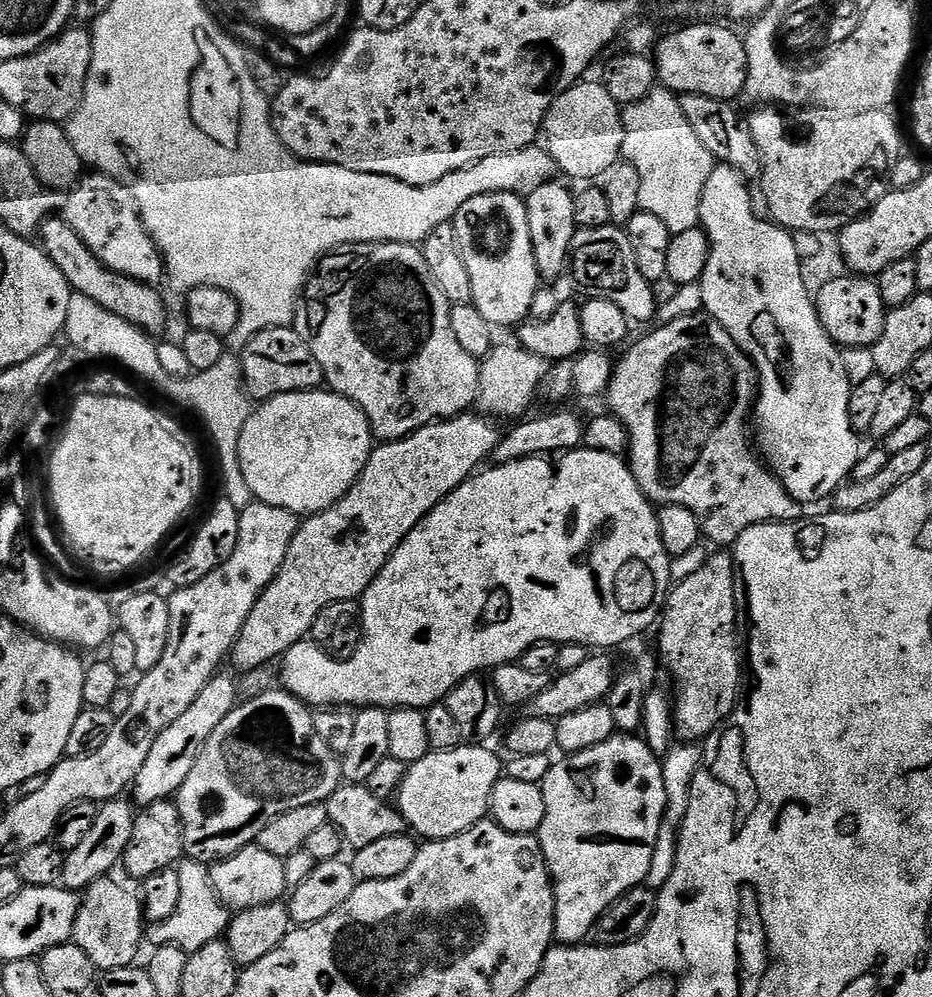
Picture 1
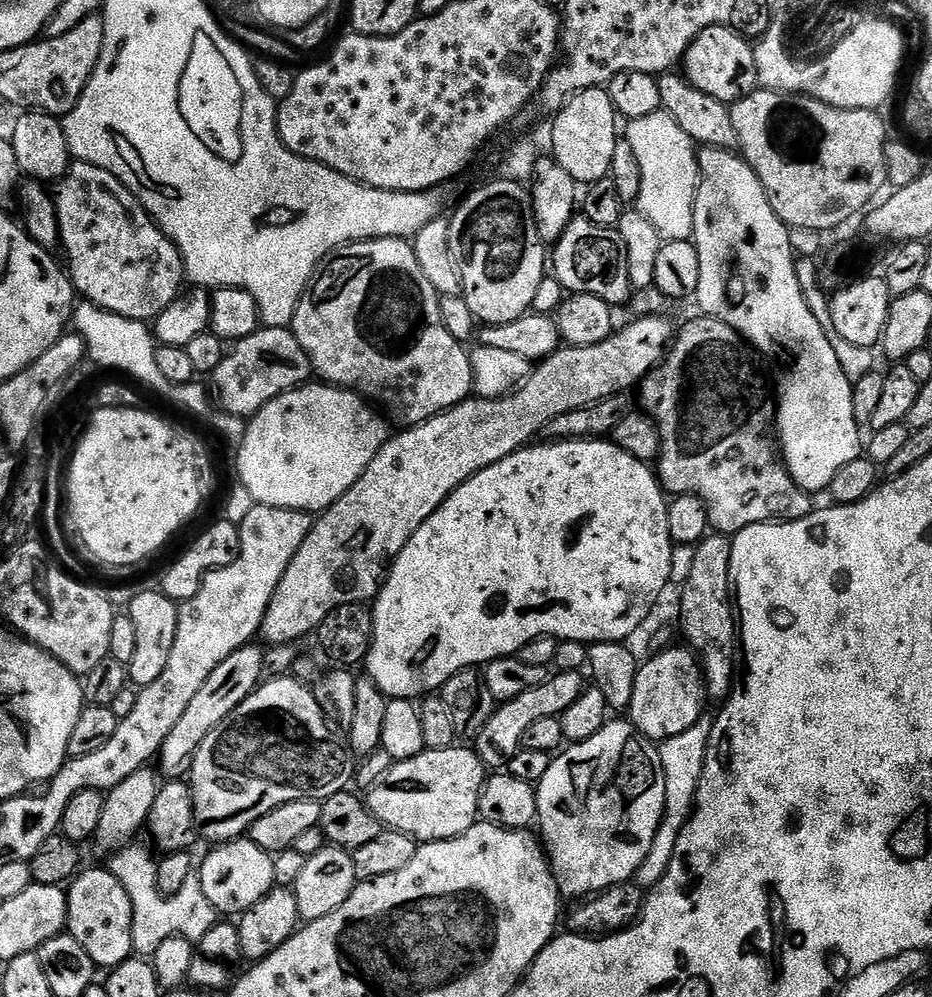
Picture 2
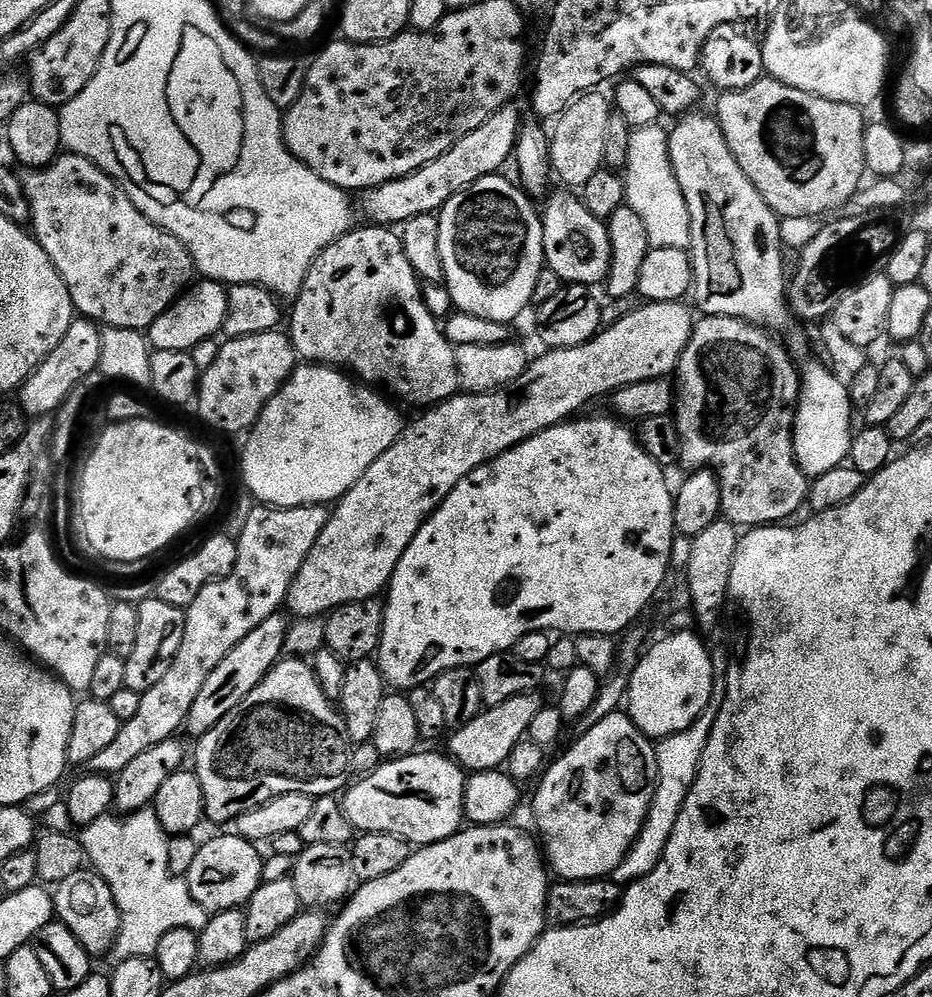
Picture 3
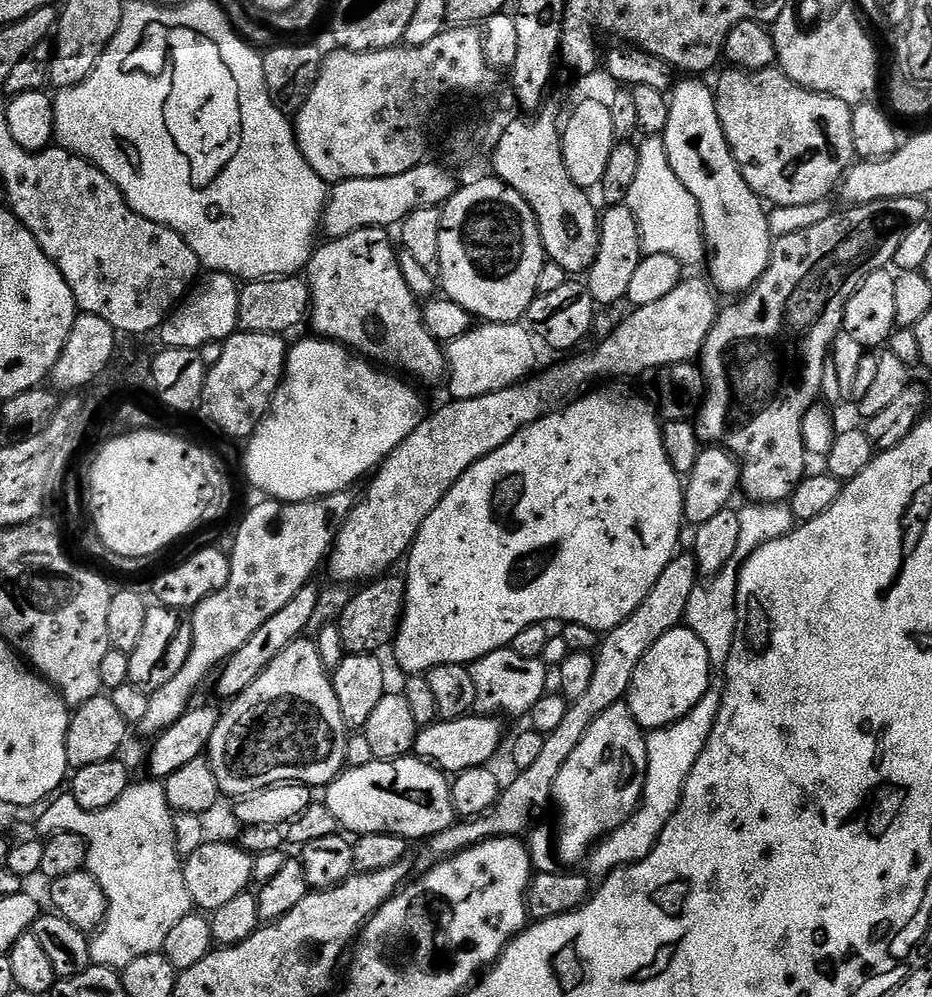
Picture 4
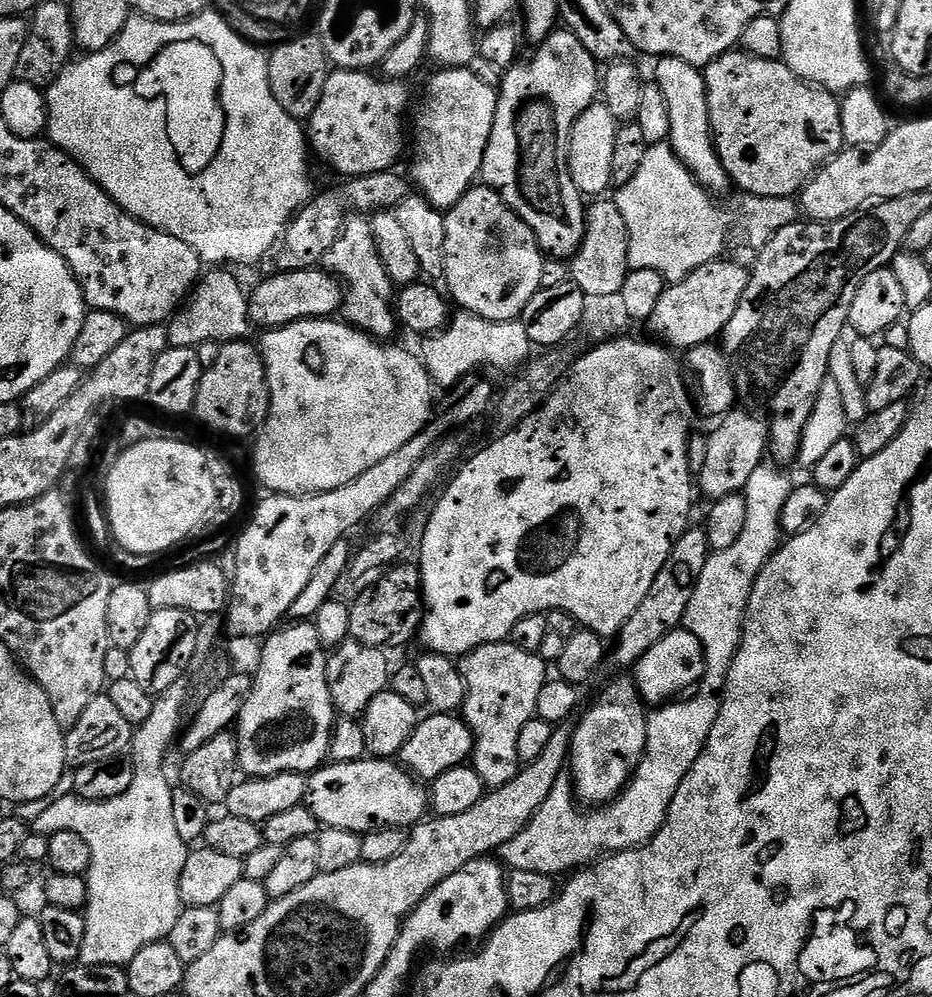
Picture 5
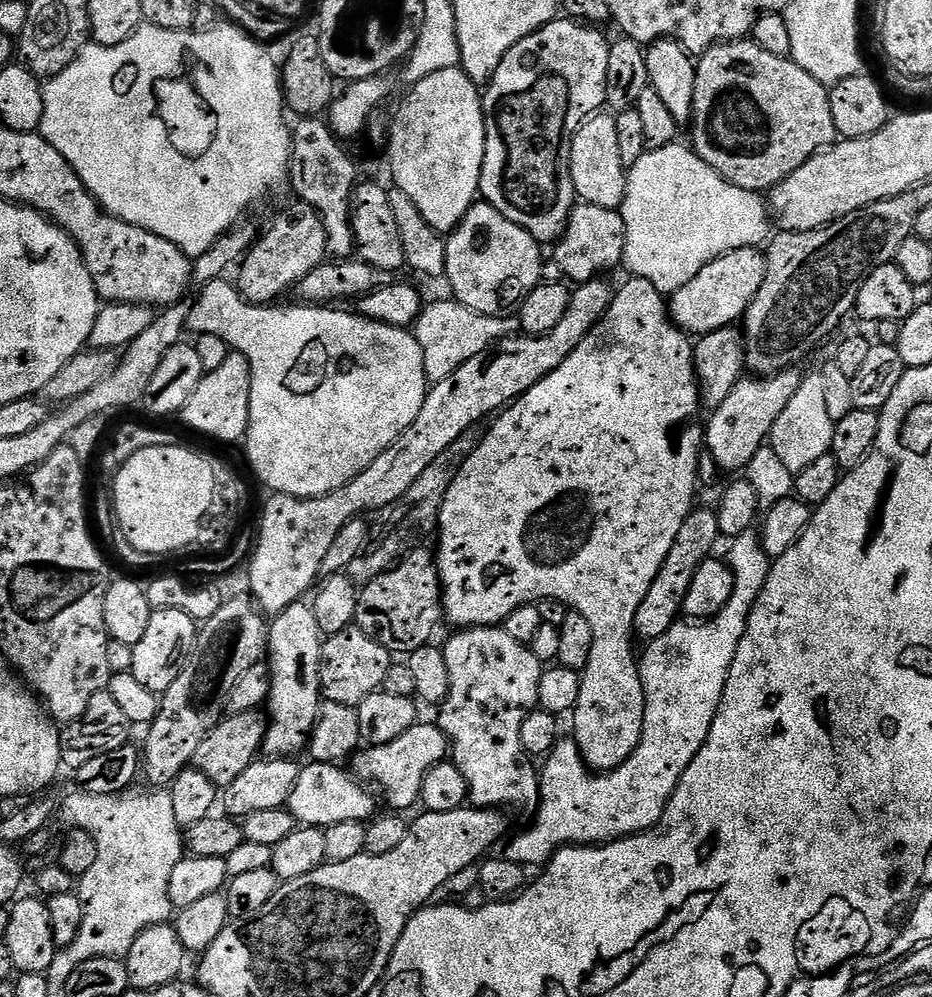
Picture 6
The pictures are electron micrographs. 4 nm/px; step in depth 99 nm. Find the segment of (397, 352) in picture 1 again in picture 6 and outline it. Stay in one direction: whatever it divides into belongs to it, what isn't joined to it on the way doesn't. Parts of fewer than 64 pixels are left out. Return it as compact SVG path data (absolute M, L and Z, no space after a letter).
M309 116L307 118L300 118L295 121L294 127L292 128L292 163L290 165L290 188L297 192L299 199L305 204L314 206L318 210L318 214L322 218L322 222L326 226L326 234L328 235L328 256L332 258L348 258L353 255L354 245L356 239L354 238L354 230L352 229L352 198L354 195L354 189L357 187L358 179L356 180L356 168L358 172L358 164L352 161L352 156L347 152L345 145L341 143L338 137L332 132L332 127L328 125L327 119L319 116Z

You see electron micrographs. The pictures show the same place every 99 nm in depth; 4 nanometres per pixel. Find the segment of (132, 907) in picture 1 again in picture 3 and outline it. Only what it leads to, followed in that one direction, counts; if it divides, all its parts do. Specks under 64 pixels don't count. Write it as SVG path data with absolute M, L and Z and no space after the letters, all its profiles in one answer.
M85 870L66 878L66 882L55 885L54 899L56 901L55 919L65 924L82 942L82 946L88 951L89 956L99 958L107 957L116 945L116 939L120 933L120 911L118 902L114 902L114 894L108 883L94 870Z

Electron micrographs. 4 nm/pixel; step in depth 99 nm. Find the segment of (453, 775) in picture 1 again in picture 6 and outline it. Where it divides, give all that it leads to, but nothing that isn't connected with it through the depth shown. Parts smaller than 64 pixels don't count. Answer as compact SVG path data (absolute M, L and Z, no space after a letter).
M308 762L301 767L298 786L294 786L294 794L290 794L286 807L294 814L297 825L326 829L338 822L371 821L377 811L371 795L373 793L341 765Z

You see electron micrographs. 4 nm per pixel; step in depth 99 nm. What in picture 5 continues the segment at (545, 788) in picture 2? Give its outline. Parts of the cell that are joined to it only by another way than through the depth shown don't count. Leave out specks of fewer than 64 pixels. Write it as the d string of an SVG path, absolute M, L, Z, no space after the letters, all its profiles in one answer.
M631 694L600 696L596 705L582 716L579 717L580 725L575 725L572 734L570 775L575 795L585 805L603 806L624 791L624 787L636 773L641 758L644 757L648 712L640 697Z

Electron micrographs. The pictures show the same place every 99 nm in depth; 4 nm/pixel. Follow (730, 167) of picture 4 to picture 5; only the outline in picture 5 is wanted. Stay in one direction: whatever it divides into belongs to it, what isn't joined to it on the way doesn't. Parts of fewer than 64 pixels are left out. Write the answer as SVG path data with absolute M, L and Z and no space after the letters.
M666 56L655 61L654 82L666 94L666 106L670 109L670 134L668 140L676 157L690 170L690 174L706 192L719 194L730 188L730 181L716 153L716 142L712 138L710 110L708 109L708 87L703 71L682 58Z

